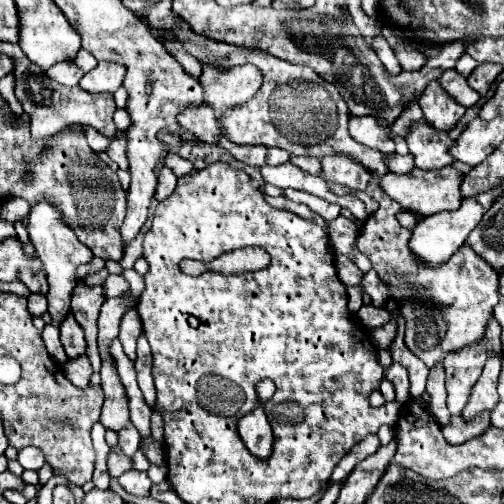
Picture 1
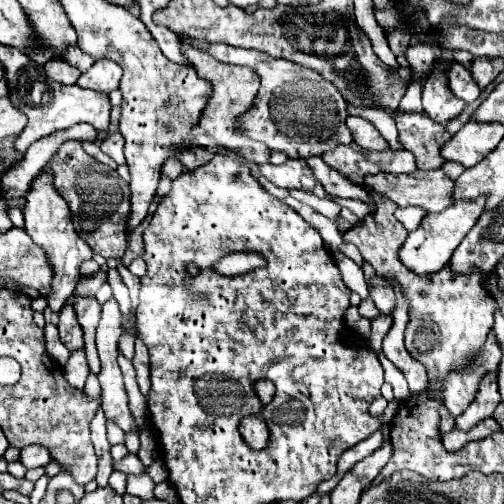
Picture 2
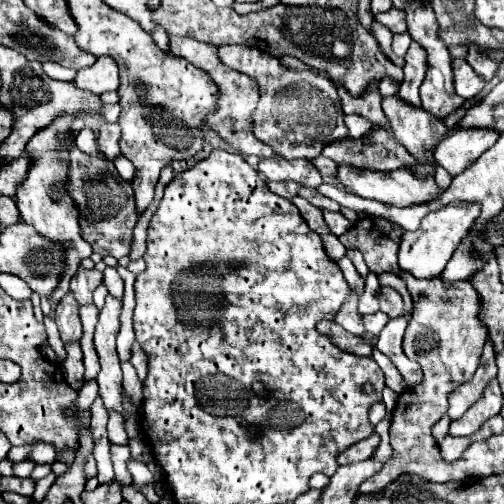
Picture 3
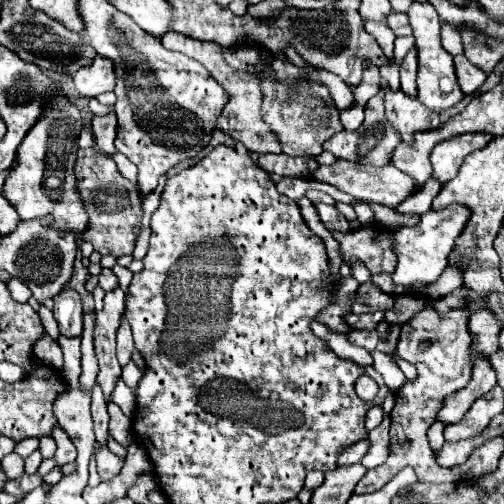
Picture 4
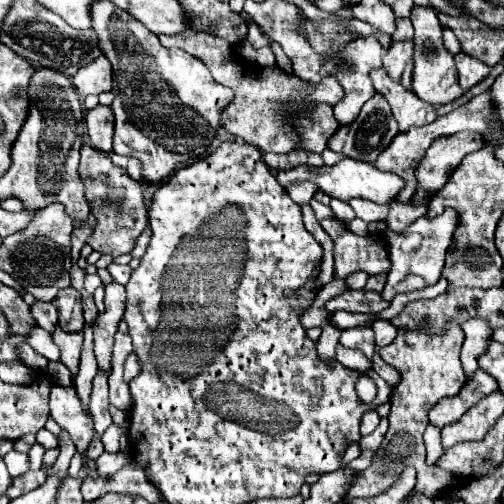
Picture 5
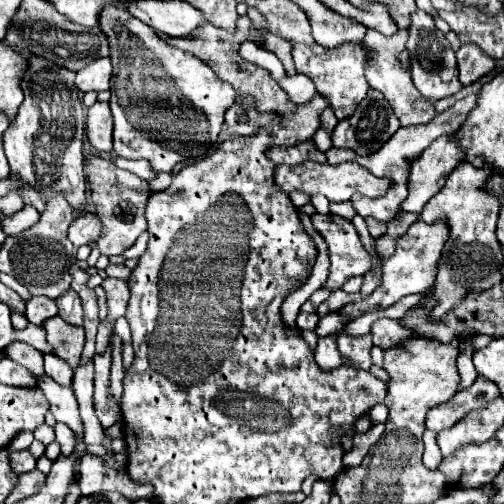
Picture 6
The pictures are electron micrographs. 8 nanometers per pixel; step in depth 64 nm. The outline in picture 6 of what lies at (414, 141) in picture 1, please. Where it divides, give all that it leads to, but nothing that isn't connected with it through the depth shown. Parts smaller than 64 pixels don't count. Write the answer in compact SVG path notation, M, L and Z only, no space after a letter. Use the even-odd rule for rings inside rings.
M368 28L366 30L366 36L364 36L364 48L368 50L368 60L366 60L366 66L364 66L364 72L366 72L366 80L372 88L380 90L386 100L390 102L392 110L396 112L398 120L402 126L412 126L412 124L426 124L428 120L432 120L436 116L436 110L434 110L434 104L430 100L424 100L424 96L420 96L418 88L414 86L412 82L412 76L410 76L410 70L400 62L400 52L404 50L406 46L406 38L408 38L408 32L396 32L392 36L384 36L380 34L378 30L372 30Z

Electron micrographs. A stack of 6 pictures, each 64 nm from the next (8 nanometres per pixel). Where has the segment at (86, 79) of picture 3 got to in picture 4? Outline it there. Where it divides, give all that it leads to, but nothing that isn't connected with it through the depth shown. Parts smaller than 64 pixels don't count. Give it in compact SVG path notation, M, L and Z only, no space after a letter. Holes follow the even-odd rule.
M96 56L92 64L88 64L86 68L80 68L72 78L74 78L76 90L88 98L112 90L116 82L116 76L112 72L112 60L104 56Z

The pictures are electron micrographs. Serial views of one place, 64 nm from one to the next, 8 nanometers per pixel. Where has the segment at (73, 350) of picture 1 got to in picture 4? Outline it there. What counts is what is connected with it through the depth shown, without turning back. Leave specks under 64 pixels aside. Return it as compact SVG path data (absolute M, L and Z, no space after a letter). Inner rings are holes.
M64 288L54 296L54 316L60 326L60 334L64 336L80 336L82 334L82 300L80 294L72 288Z

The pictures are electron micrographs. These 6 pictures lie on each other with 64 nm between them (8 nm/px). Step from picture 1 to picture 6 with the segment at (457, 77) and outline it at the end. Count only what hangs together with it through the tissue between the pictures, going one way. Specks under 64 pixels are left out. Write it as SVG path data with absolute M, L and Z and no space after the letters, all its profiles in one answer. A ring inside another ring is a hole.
M466 42L460 46L456 52L458 58L458 72L460 72L460 82L464 86L480 80L484 74L492 72L496 68L496 60L486 56L478 44Z

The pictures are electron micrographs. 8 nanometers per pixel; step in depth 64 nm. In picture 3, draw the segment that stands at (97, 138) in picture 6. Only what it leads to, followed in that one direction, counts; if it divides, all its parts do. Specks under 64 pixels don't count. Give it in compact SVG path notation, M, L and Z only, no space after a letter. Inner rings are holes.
M102 122L100 130L98 130L98 150L104 156L114 160L120 154L118 140L120 140L120 126L118 126L118 122Z

